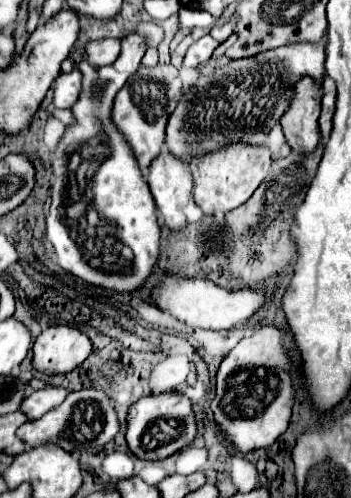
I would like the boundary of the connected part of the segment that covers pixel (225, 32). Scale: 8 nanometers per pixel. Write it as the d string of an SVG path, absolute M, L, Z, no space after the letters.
M229 17L227 21L225 21L225 25L221 25L221 27L215 27L213 29L213 37L219 41L219 43L223 43L233 31L235 31L235 25L237 25L237 21L239 21L239 17Z

